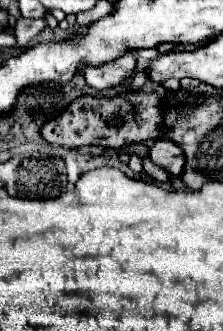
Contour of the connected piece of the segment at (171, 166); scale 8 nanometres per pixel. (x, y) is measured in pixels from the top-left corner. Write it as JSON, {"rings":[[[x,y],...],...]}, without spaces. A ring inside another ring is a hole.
{"rings":[[[159,138],[157,144],[149,150],[149,158],[173,176],[181,176],[183,166],[185,166],[181,148],[177,148],[177,144],[173,144],[171,140],[163,140],[163,138]]]}

